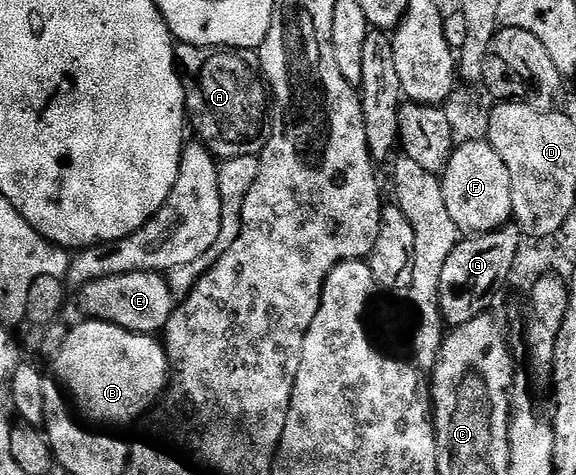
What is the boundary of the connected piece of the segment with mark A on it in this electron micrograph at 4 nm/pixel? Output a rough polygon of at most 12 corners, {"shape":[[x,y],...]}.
{"shape":[[177,43],[190,128],[221,161],[264,151],[251,51]]}

